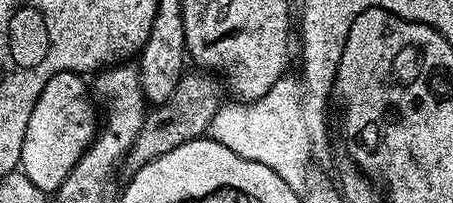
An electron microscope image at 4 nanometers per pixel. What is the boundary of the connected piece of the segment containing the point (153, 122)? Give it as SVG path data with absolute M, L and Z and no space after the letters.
M194 69L183 74L180 85L176 85L176 93L166 103L159 103L147 114L144 125L126 154L124 167L127 172L139 171L146 163L151 163L156 157L164 153L172 153L180 145L193 139L201 139L209 130L212 117L216 117L218 108L223 102L224 95L220 90L220 83L213 74L203 73Z

